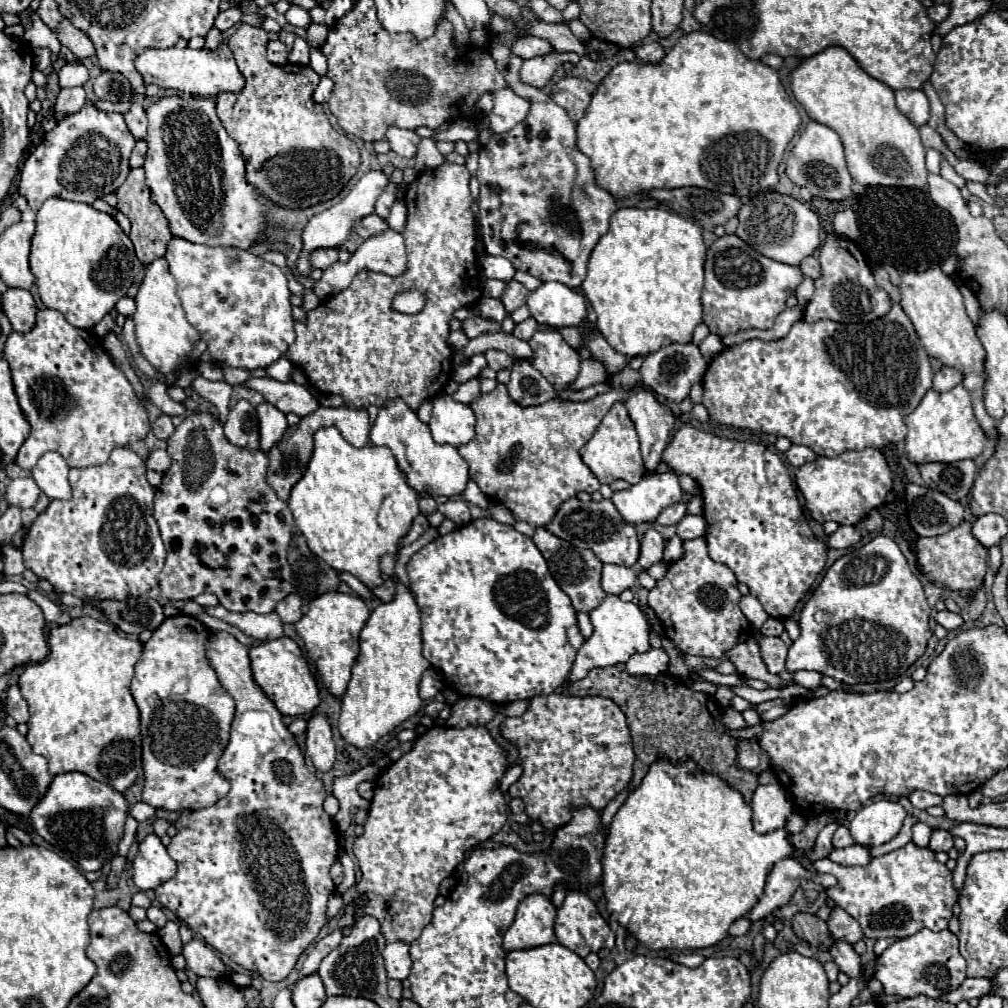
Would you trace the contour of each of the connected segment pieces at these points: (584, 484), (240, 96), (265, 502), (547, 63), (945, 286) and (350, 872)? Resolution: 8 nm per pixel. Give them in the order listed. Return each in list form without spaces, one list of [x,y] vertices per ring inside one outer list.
[[[498,383],[498,387],[492,393],[478,395],[470,403],[470,407],[476,415],[476,435],[470,443],[460,445],[458,453],[468,463],[470,477],[478,483],[478,487],[488,497],[494,497],[502,505],[506,505],[516,519],[526,521],[532,527],[544,527],[544,525],[550,523],[550,519],[554,517],[554,513],[558,511],[558,507],[566,499],[576,497],[580,491],[586,491],[586,493],[598,491],[600,483],[592,475],[592,471],[584,465],[578,451],[594,435],[602,417],[608,413],[608,409],[618,401],[624,403],[636,391],[652,391],[652,389],[648,385],[636,383],[636,385],[626,387],[626,389],[614,389],[612,387],[608,393],[596,395],[594,399],[582,401],[582,403],[552,399],[552,401],[548,401],[544,405],[538,405],[538,407],[520,407],[510,399],[510,395],[506,391],[506,385]]]
[[[240,25],[238,31],[228,39],[228,47],[234,53],[234,59],[238,63],[242,77],[246,79],[246,85],[238,93],[234,91],[218,93],[216,113],[224,123],[228,135],[240,147],[246,159],[246,179],[252,185],[258,187],[262,195],[266,195],[278,205],[310,207],[336,197],[344,189],[344,185],[356,175],[360,167],[360,153],[352,139],[348,139],[344,133],[336,131],[330,125],[322,105],[312,101],[312,91],[316,89],[320,77],[308,65],[292,65],[292,63],[272,65],[266,59],[264,51],[266,35],[268,33],[260,27]]]
[[[194,413],[168,439],[172,467],[166,471],[162,485],[156,487],[154,519],[160,527],[162,541],[168,549],[166,565],[160,579],[162,597],[194,599],[202,593],[218,597],[232,613],[272,613],[276,603],[292,593],[292,569],[286,559],[290,539],[294,535],[294,517],[288,503],[278,499],[274,489],[266,485],[268,457],[262,451],[248,451],[232,445],[224,437],[224,429],[210,413]]]
[[[552,51],[548,55],[542,55],[542,57],[532,57],[532,59],[526,59],[524,65],[522,65],[522,71],[520,71],[520,77],[524,83],[528,85],[534,85],[538,89],[542,89],[554,75],[554,71],[562,65],[562,63],[578,63],[580,57],[576,53],[558,53],[558,51]]]
[[[940,265],[930,267],[928,271],[908,271],[900,273],[900,307],[914,323],[914,329],[930,357],[940,359],[944,365],[954,367],[964,373],[962,385],[970,389],[974,401],[974,413],[986,435],[996,435],[996,421],[986,413],[982,401],[982,387],[984,387],[984,347],[976,337],[976,329],[972,319],[966,315],[964,299],[960,289],[956,287],[954,279],[942,271]]]
[[[340,851],[342,855],[340,855],[340,863],[344,865],[344,881],[342,881],[342,885],[338,887],[338,891],[346,891],[348,887],[352,887],[354,885],[354,863],[352,863],[352,859],[346,855],[346,851]]]

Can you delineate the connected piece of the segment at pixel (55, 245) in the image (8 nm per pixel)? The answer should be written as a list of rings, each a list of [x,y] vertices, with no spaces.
[[[52,197],[46,199],[38,209],[36,233],[32,237],[32,251],[30,251],[30,271],[36,277],[42,303],[48,309],[60,311],[70,325],[90,331],[106,313],[114,309],[116,301],[126,295],[126,291],[130,289],[140,271],[140,261],[136,259],[130,237],[120,229],[114,217],[100,213],[84,203]]]

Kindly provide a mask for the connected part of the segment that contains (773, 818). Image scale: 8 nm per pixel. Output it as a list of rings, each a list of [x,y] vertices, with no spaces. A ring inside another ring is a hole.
[[[758,785],[752,797],[752,823],[756,833],[768,833],[786,825],[792,813],[792,797],[784,785]]]

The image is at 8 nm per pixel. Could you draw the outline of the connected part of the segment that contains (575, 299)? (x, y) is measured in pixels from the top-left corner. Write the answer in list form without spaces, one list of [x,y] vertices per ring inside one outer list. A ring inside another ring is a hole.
[[[542,283],[526,301],[538,323],[552,327],[578,327],[588,317],[588,303],[580,291],[562,283]]]

